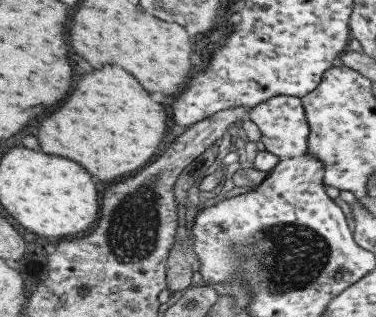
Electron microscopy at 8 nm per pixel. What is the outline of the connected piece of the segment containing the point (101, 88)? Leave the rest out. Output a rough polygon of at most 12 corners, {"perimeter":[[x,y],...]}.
{"perimeter":[[119,66],[39,122],[45,154],[113,183],[157,156],[165,108]]}

